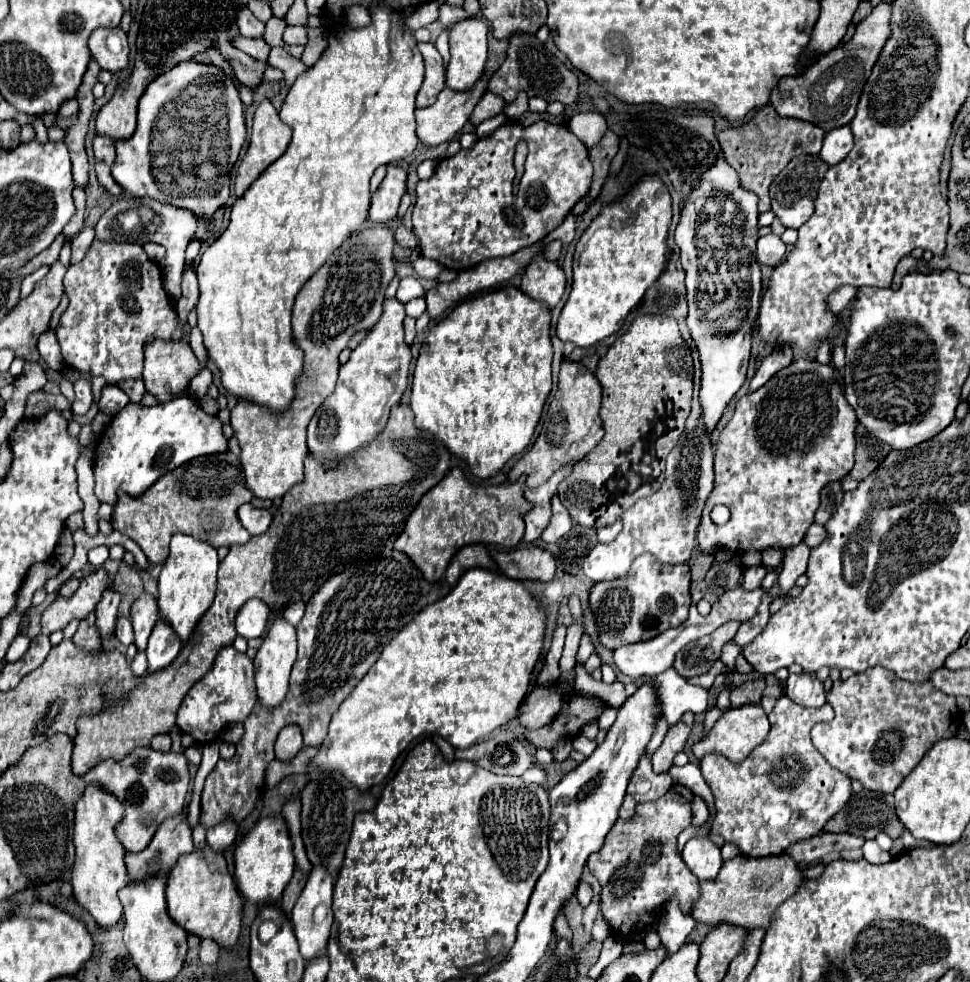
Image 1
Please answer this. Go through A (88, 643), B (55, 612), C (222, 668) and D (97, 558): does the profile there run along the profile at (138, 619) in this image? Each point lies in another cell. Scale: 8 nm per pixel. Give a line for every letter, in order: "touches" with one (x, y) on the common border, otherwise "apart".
A: apart
B: apart
C: apart
D: apart

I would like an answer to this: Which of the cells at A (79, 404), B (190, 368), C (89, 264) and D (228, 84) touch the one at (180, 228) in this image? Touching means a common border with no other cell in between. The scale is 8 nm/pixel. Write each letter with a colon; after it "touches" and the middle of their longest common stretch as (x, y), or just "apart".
A: apart
B: apart
C: touches (164, 284)
D: touches (164, 203)

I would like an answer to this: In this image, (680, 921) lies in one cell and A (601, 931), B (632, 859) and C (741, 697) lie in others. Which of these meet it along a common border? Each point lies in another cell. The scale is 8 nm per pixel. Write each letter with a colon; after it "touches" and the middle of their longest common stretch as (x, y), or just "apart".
A: apart
B: touches (679, 906)
C: apart

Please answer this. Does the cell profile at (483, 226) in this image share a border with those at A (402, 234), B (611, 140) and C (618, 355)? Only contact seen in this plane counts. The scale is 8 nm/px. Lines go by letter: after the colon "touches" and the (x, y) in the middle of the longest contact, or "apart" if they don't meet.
A: touches (416, 238)
B: touches (591, 179)
C: apart

